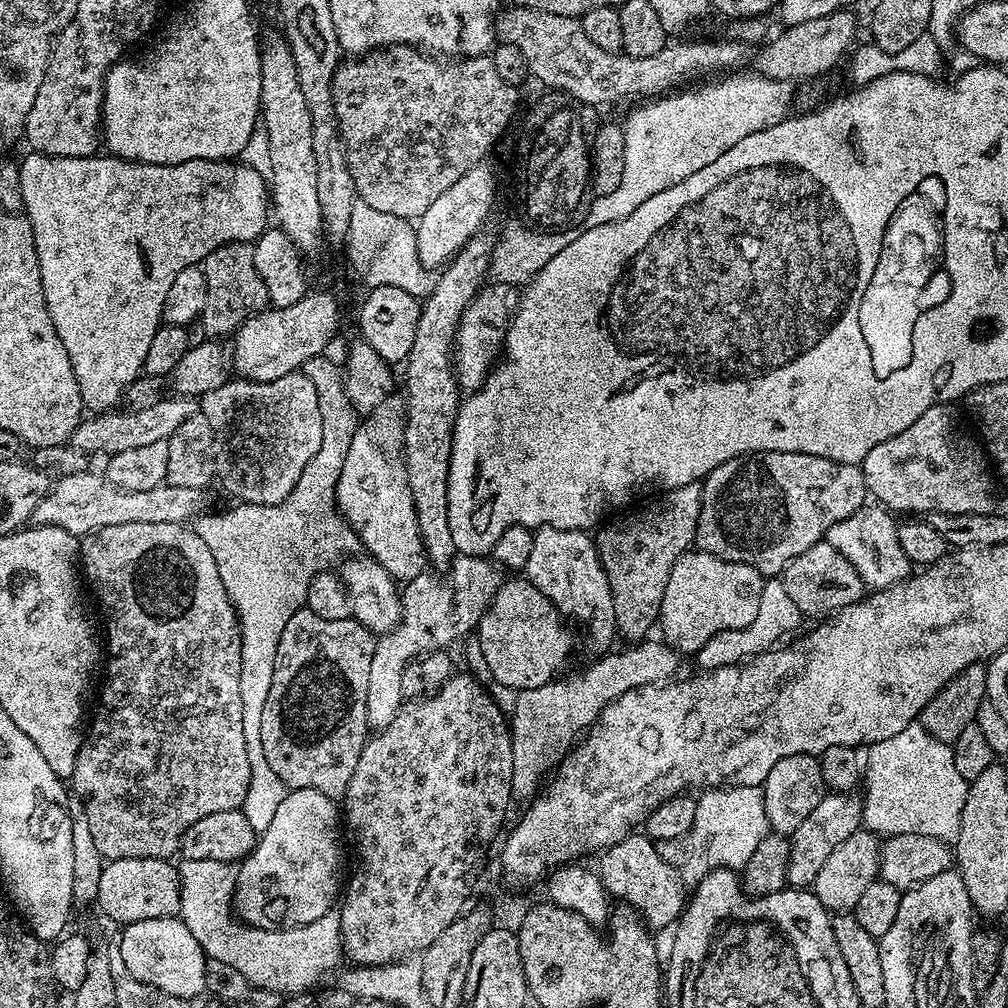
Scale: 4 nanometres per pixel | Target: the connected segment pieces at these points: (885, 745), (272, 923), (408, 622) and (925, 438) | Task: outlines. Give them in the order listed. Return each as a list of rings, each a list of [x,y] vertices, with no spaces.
[[[913,726],[902,730],[898,734],[894,734],[892,738],[878,741],[877,744],[871,745],[866,752],[866,767],[862,772],[862,803],[864,806],[863,827],[869,832],[879,834],[881,837],[887,838],[897,836],[898,834],[926,834],[930,838],[938,838],[945,842],[955,841],[958,830],[960,829],[960,819],[962,818],[962,810],[964,803],[968,797],[969,781],[964,779],[964,775],[958,770],[955,762],[955,756],[952,753],[953,745],[951,743],[939,740],[937,736],[933,736],[923,726]]]
[[[309,788],[291,789],[278,804],[277,813],[266,831],[261,833],[251,854],[237,867],[236,888],[233,892],[234,912],[249,927],[272,929],[294,928],[316,921],[331,911],[332,900],[340,880],[340,812],[337,803],[320,791]]]
[[[457,555],[452,561],[451,568],[447,569],[448,580],[439,580],[431,571],[426,570],[420,576],[412,576],[408,584],[408,596],[403,597],[404,614],[399,626],[393,632],[383,633],[376,641],[374,658],[370,661],[370,678],[366,685],[366,714],[368,715],[368,727],[379,730],[390,726],[398,714],[400,705],[405,703],[406,697],[402,690],[402,676],[406,674],[408,664],[420,657],[428,655],[429,651],[437,647],[436,639],[444,640],[447,636],[467,637],[468,631],[473,631],[474,626],[479,625],[484,609],[492,603],[496,592],[502,587],[501,573],[497,565],[491,559],[479,556]]]
[[[938,402],[918,418],[902,434],[894,434],[894,438],[886,438],[886,442],[878,442],[870,454],[862,461],[864,469],[864,484],[873,497],[877,496],[879,503],[893,513],[912,512],[908,514],[927,514],[930,512],[945,512],[955,516],[966,514],[990,514],[996,512],[996,484],[992,481],[993,469],[985,449],[956,421],[956,412],[951,403]]]

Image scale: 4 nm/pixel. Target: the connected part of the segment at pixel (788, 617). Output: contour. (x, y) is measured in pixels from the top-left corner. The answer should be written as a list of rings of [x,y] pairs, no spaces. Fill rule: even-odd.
[[[765,579],[762,602],[758,602],[758,618],[754,618],[754,622],[750,622],[750,626],[718,634],[706,646],[702,646],[699,652],[695,653],[694,660],[697,660],[702,666],[701,669],[704,670],[724,668],[728,664],[747,661],[750,654],[769,651],[783,641],[780,640],[783,636],[791,637],[797,631],[795,628],[799,626],[800,620],[802,620],[802,614],[794,602],[794,598],[786,590],[783,579]]]

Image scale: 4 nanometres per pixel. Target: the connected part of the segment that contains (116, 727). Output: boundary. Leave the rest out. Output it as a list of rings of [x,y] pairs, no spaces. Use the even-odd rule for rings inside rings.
[[[125,522],[122,526],[102,526],[96,532],[89,532],[78,544],[78,556],[82,561],[82,572],[90,583],[96,587],[96,596],[100,599],[100,608],[104,611],[104,624],[108,627],[108,673],[104,676],[104,689],[100,692],[100,705],[96,708],[96,717],[92,720],[93,736],[83,741],[80,753],[74,762],[74,774],[70,778],[70,788],[74,795],[85,804],[86,815],[90,822],[91,837],[98,846],[105,861],[121,860],[122,858],[154,858],[155,860],[168,860],[175,857],[180,851],[180,839],[198,822],[198,818],[206,818],[211,812],[221,812],[233,806],[243,805],[246,790],[250,790],[250,754],[246,754],[246,734],[242,734],[242,642],[240,641],[240,618],[236,615],[236,608],[232,599],[228,597],[226,586],[222,582],[222,574],[214,562],[214,554],[210,554],[210,546],[204,541],[203,535],[196,532],[187,523],[175,524],[174,522]]]

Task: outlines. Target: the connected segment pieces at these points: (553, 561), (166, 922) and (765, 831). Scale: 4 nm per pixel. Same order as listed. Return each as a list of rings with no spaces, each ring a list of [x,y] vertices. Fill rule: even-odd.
[[[547,526],[537,529],[530,546],[530,562],[526,562],[522,572],[528,583],[533,584],[538,590],[542,590],[542,594],[546,594],[546,598],[556,607],[556,611],[560,613],[561,617],[573,616],[576,620],[588,620],[588,636],[592,639],[594,647],[604,648],[600,650],[608,650],[613,647],[612,636],[615,637],[617,631],[608,572],[600,561],[595,539],[587,531]]]
[[[181,917],[143,919],[125,925],[121,932],[118,939],[122,959],[130,974],[138,981],[180,998],[198,998],[207,991],[205,980],[208,959],[203,943]]]
[[[716,786],[705,791],[696,802],[694,826],[690,833],[694,852],[700,855],[700,864],[704,868],[717,870],[727,868],[740,870],[750,860],[758,844],[770,833],[768,821],[762,818],[762,792],[759,787],[746,788],[743,786]]]

